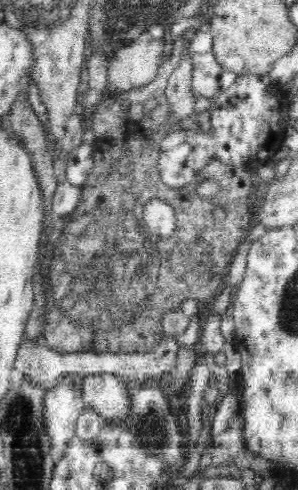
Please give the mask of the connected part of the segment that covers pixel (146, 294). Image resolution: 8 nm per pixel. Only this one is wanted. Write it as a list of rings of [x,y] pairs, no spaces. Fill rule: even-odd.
[[[115,95],[106,96],[89,118],[89,128],[93,129],[96,136],[92,145],[94,166],[91,175],[80,186],[81,201],[77,203],[75,211],[69,215],[56,215],[49,227],[44,229],[45,251],[39,257],[40,278],[45,288],[43,339],[53,351],[67,354],[150,352],[160,345],[165,336],[162,332],[162,319],[167,312],[179,309],[187,299],[209,304],[221,293],[223,279],[228,275],[237,246],[243,242],[253,225],[248,209],[248,196],[253,191],[251,172],[213,158],[198,171],[191,183],[180,188],[165,185],[158,168],[159,145],[161,139],[177,127],[167,123],[176,123],[175,121],[170,105],[164,101],[155,112],[135,111]],[[206,179],[221,184],[221,191],[209,199],[196,192],[196,187]],[[149,199],[166,201],[174,208],[177,221],[171,237],[159,237],[146,229],[145,222],[142,221],[142,208]],[[217,207],[222,207],[227,213],[222,222],[212,216]]]

